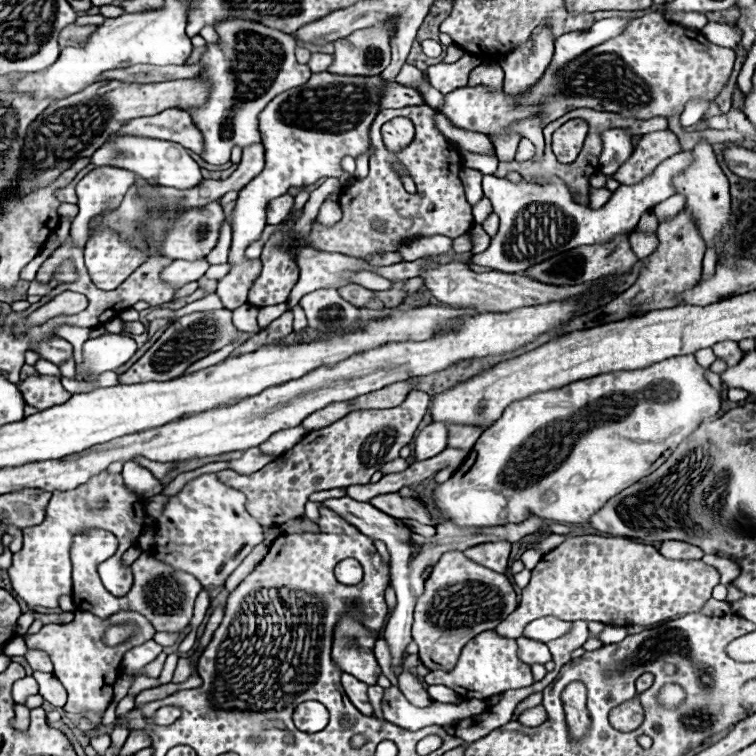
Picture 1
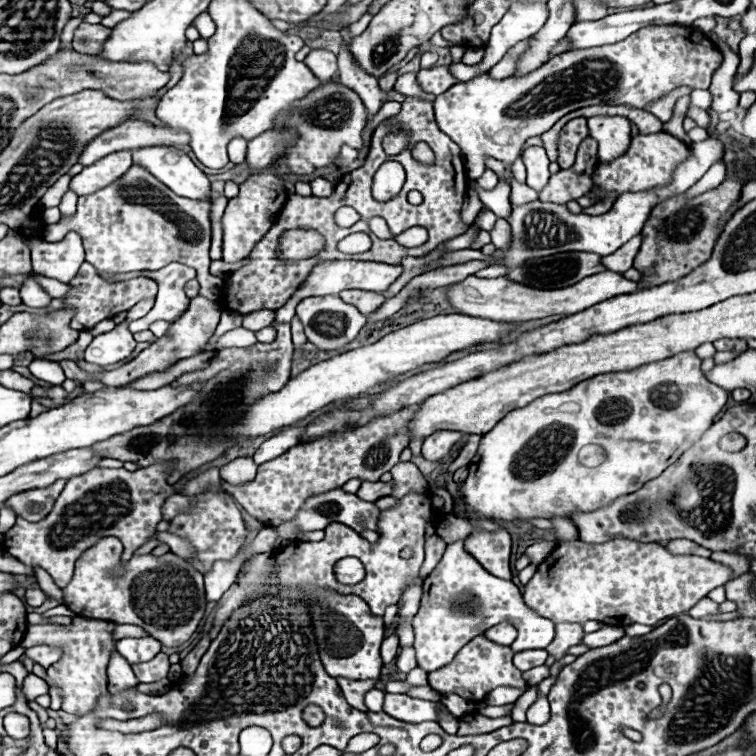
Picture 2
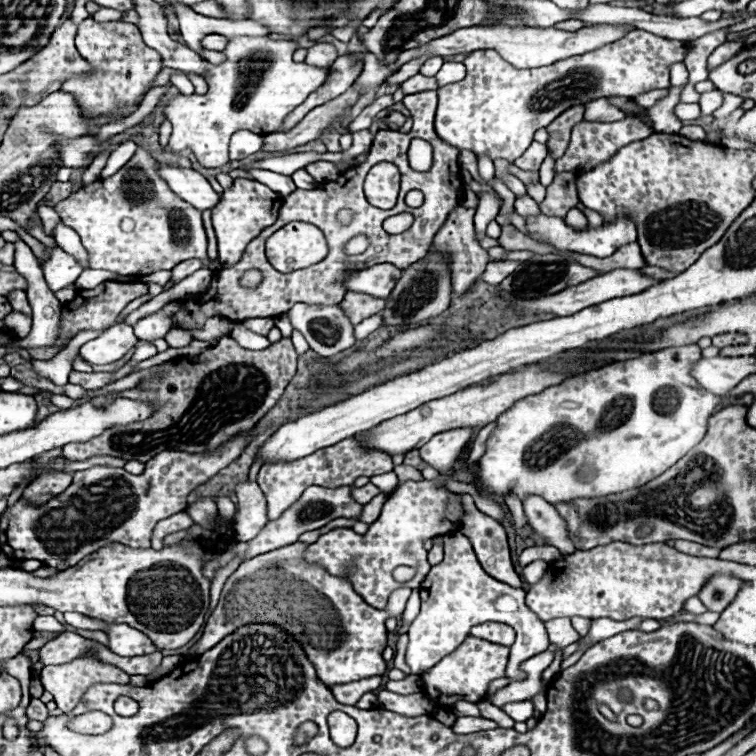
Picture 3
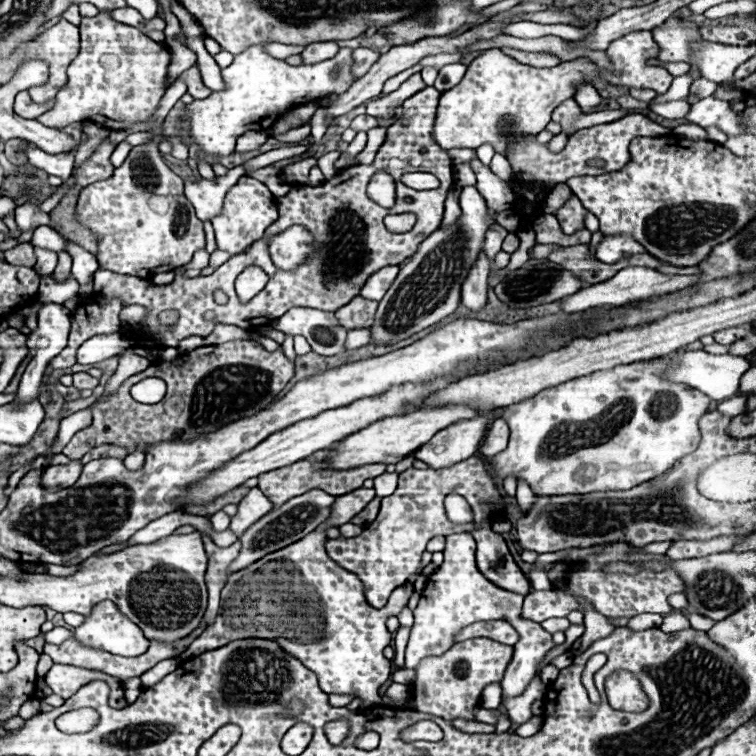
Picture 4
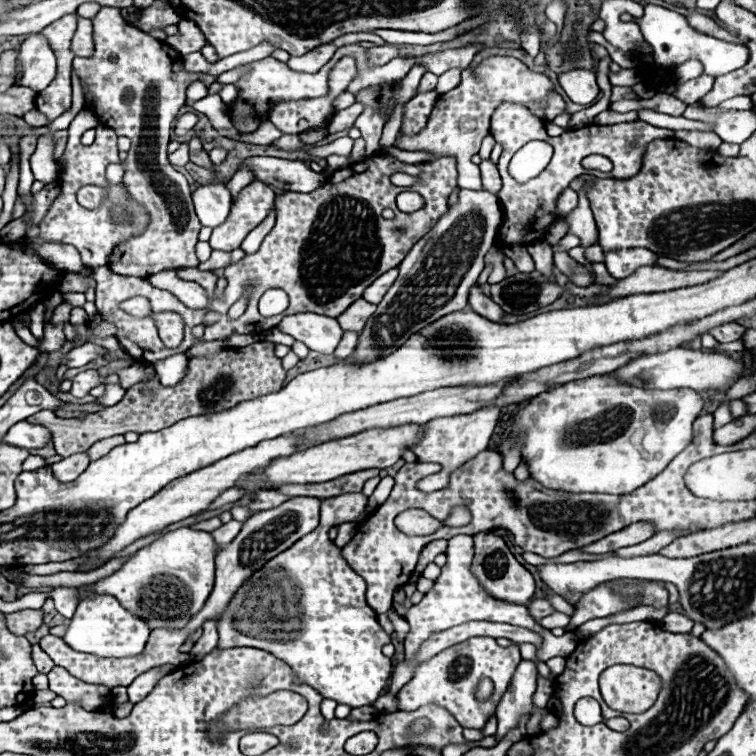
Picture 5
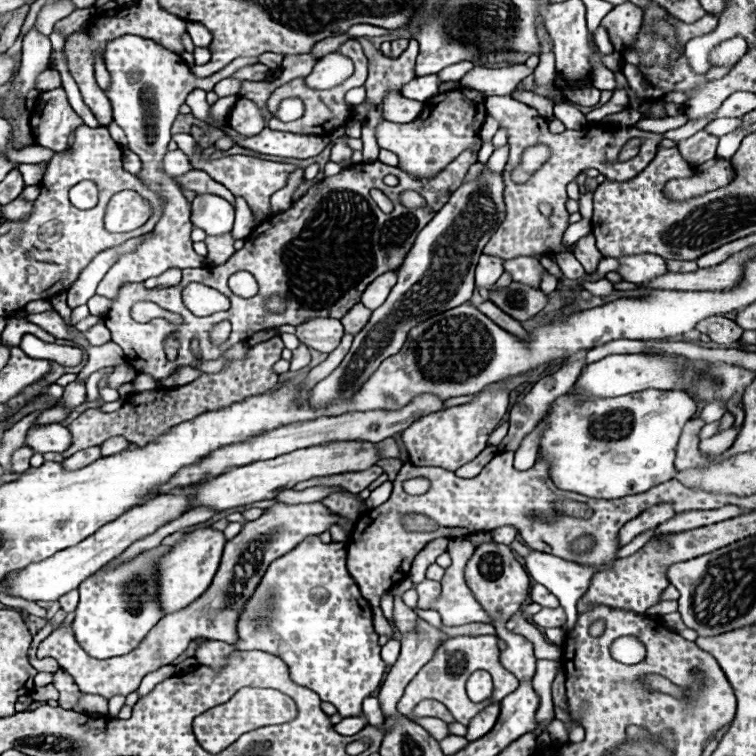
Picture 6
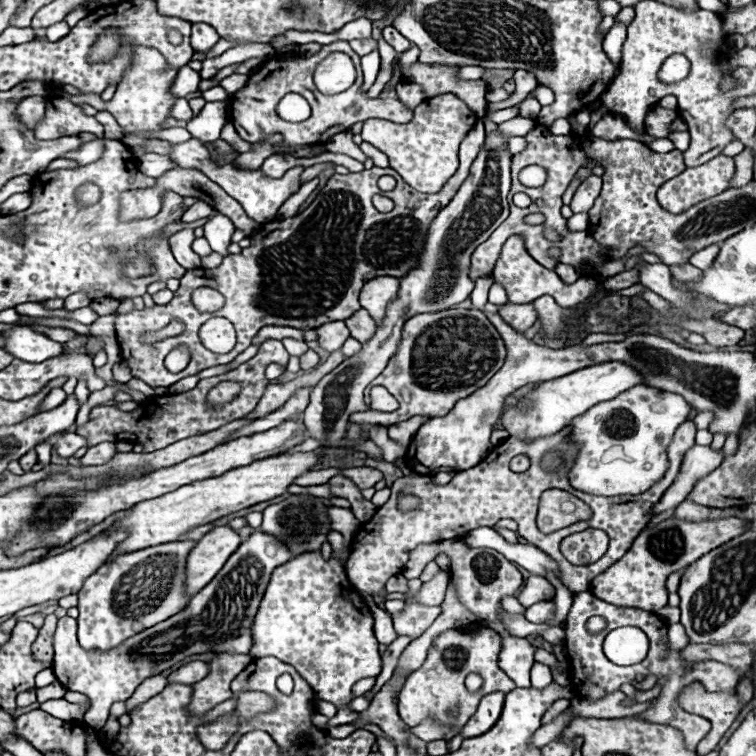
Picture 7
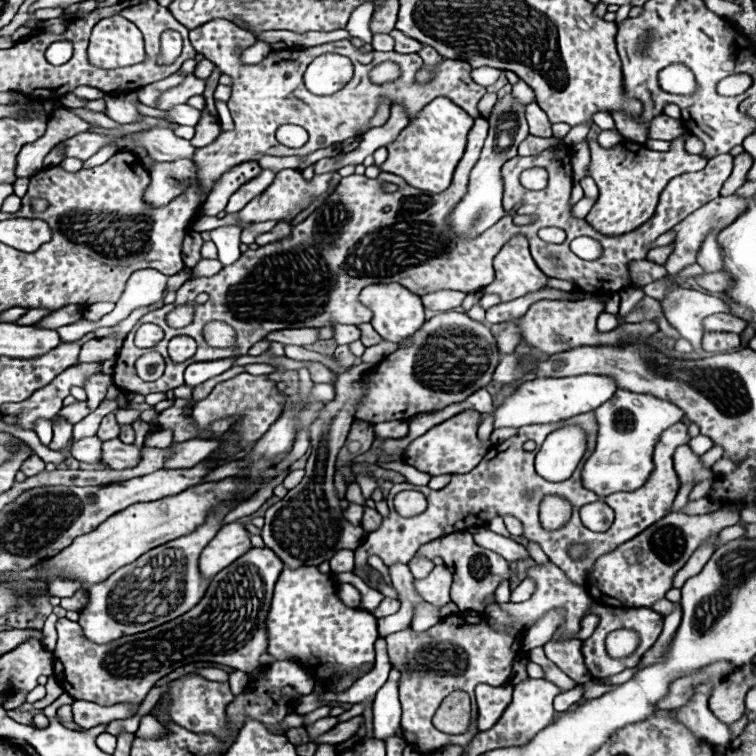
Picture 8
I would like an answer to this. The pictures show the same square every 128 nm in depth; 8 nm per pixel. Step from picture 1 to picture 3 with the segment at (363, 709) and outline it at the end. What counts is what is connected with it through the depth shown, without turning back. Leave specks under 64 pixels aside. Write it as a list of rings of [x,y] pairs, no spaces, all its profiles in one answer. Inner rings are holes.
[[[380,676],[378,678],[366,678],[356,682],[356,684],[338,684],[336,688],[332,688],[332,694],[340,704],[354,706],[366,692],[374,692],[381,684],[382,678]]]

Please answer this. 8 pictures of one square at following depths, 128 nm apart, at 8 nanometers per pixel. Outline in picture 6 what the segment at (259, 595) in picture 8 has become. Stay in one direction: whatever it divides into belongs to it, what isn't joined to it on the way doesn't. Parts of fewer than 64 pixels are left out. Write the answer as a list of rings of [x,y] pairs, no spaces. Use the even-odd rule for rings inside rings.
[[[322,502],[294,504],[294,506],[276,504],[276,506],[268,508],[258,520],[248,522],[236,538],[228,540],[224,554],[222,554],[222,564],[220,564],[210,588],[204,592],[204,596],[194,600],[188,608],[164,616],[132,652],[128,652],[124,656],[112,656],[112,660],[96,660],[96,658],[88,656],[76,644],[72,626],[60,626],[40,644],[38,658],[46,658],[46,656],[54,658],[60,664],[60,668],[66,670],[74,678],[76,686],[84,694],[98,694],[104,698],[112,698],[116,694],[128,696],[130,692],[138,690],[140,680],[146,674],[172,664],[188,648],[188,644],[196,638],[236,644],[238,642],[236,626],[238,626],[240,614],[244,610],[244,604],[254,594],[254,588],[260,584],[268,564],[272,564],[272,560],[278,560],[280,556],[288,554],[306,536],[322,534],[322,532],[330,530],[334,524],[342,526],[346,532],[352,530],[350,520],[344,520],[342,516],[328,512],[328,508],[324,508]]]

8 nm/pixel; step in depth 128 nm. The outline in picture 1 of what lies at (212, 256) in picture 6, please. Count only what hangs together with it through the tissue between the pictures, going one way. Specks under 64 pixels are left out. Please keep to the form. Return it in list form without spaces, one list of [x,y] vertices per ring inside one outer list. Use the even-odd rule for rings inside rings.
[[[314,74],[306,84],[292,88],[288,92],[282,92],[280,96],[276,96],[260,114],[260,132],[262,132],[262,144],[265,148],[265,166],[264,170],[251,180],[238,193],[236,206],[232,210],[232,246],[230,246],[230,256],[228,262],[232,264],[232,270],[228,276],[224,276],[218,282],[218,290],[216,294],[220,296],[224,308],[234,310],[242,304],[246,304],[246,296],[250,290],[250,284],[256,280],[258,272],[260,272],[260,262],[250,262],[244,260],[244,250],[260,240],[262,230],[266,228],[266,208],[268,202],[286,194],[288,188],[292,186],[308,186],[314,184],[320,178],[338,178],[342,188],[350,186],[354,182],[354,176],[342,172],[340,168],[340,160],[344,156],[358,156],[368,148],[368,130],[372,120],[376,118],[378,112],[378,100],[382,94],[382,86],[386,84],[386,80],[382,80],[380,76],[338,76],[338,74]]]

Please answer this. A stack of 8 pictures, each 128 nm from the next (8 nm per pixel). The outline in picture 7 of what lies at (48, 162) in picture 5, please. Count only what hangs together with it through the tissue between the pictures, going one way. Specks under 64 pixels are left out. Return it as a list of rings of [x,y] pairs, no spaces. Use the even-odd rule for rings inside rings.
[[[54,98],[48,100],[44,120],[34,134],[38,140],[56,140],[62,136],[76,136],[80,132],[104,136],[104,128],[94,116],[86,116],[80,106],[72,104],[68,98]]]

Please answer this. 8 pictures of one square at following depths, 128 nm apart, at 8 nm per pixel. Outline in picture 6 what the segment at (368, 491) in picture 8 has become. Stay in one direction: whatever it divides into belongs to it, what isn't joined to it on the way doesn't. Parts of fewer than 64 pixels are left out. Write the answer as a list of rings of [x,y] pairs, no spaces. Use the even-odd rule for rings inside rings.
[[[376,466],[376,468],[368,468],[364,472],[348,472],[344,476],[320,476],[320,480],[304,480],[304,482],[296,484],[294,490],[304,490],[310,486],[322,484],[322,486],[340,486],[352,494],[358,494],[364,488],[368,488],[380,474],[382,474],[382,468]]]

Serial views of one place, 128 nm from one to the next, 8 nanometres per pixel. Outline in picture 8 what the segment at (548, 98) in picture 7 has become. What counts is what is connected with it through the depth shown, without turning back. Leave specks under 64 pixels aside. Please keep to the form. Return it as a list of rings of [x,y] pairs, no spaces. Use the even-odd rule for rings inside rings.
[[[522,80],[512,84],[512,94],[516,94],[516,98],[522,102],[522,104],[530,104],[534,100],[534,92],[528,88],[528,84],[524,84]]]

